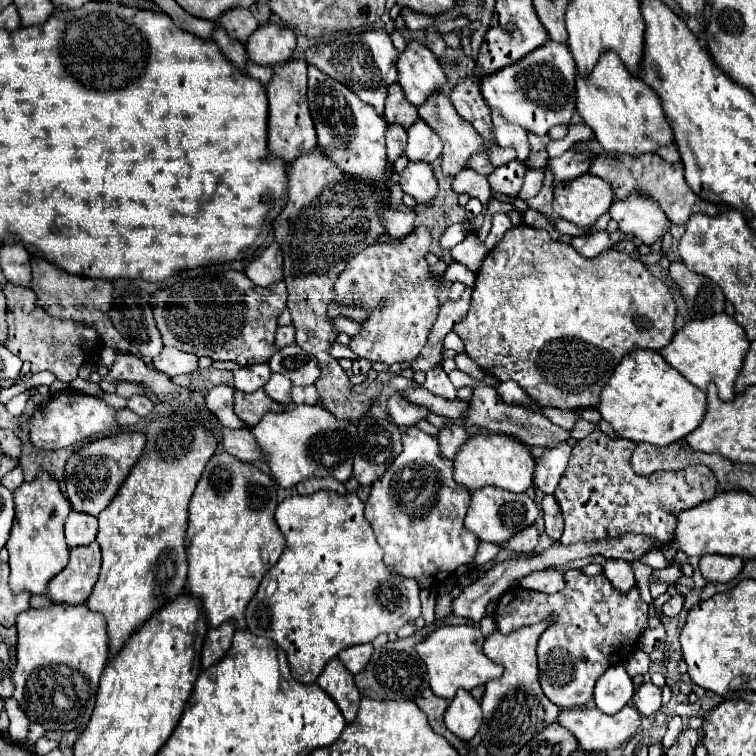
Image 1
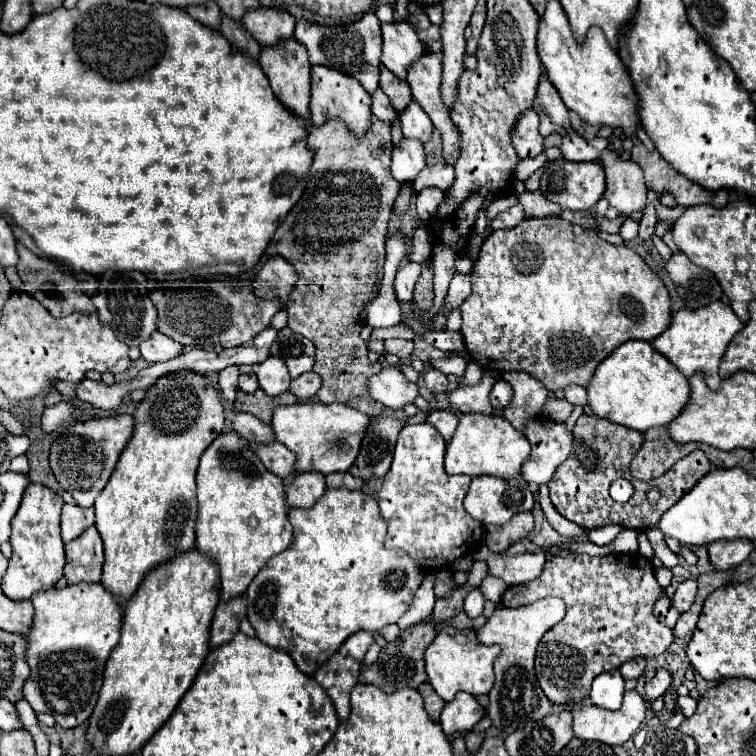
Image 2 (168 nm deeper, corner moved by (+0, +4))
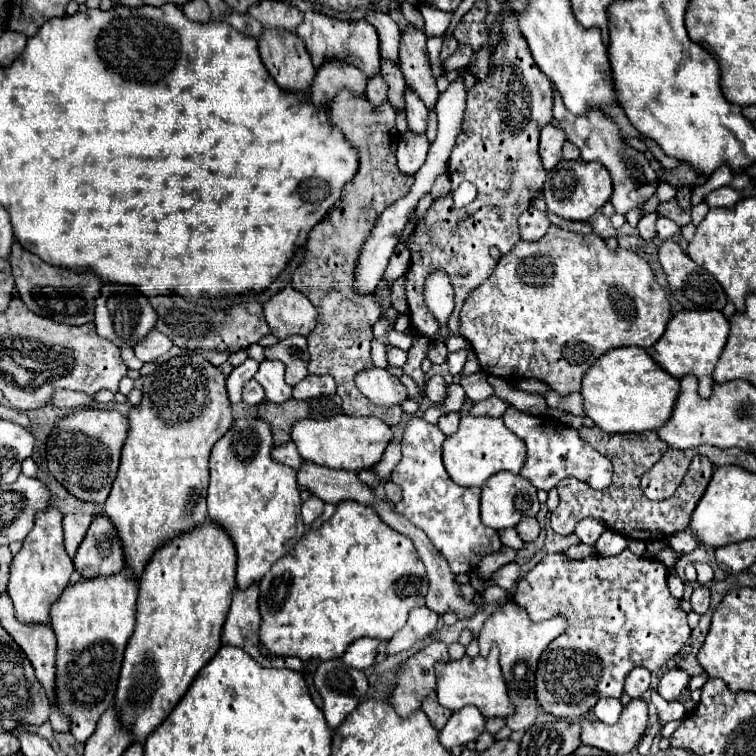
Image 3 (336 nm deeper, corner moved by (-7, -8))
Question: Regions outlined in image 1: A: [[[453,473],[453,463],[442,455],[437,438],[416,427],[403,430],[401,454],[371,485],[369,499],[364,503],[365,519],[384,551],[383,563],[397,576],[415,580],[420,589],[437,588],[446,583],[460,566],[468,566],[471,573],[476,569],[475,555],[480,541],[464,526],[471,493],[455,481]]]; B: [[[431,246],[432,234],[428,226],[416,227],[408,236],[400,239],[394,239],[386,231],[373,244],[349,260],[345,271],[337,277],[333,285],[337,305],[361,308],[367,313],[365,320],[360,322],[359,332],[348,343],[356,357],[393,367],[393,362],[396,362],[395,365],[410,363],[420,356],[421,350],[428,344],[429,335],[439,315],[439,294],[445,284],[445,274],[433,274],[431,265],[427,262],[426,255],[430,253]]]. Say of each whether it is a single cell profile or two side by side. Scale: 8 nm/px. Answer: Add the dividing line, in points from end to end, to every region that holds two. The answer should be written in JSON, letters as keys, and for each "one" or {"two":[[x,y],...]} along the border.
{"A":"one","B":"one"}

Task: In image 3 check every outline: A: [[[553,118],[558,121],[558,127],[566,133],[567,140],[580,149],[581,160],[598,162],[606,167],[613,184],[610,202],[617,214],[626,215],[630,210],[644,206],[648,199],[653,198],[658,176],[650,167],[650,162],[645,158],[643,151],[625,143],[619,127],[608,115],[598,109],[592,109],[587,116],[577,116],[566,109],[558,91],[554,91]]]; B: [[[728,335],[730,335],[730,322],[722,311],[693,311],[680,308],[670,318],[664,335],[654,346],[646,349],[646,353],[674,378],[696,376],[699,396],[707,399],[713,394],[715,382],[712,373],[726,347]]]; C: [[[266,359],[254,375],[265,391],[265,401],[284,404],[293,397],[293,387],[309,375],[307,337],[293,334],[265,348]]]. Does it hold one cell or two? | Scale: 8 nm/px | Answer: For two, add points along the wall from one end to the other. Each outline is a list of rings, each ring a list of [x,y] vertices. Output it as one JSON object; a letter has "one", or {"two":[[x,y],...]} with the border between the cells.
{"A":"one","B":"one","C":{"two":[[266,359],[275,358],[284,365],[284,380],[292,387]]}}

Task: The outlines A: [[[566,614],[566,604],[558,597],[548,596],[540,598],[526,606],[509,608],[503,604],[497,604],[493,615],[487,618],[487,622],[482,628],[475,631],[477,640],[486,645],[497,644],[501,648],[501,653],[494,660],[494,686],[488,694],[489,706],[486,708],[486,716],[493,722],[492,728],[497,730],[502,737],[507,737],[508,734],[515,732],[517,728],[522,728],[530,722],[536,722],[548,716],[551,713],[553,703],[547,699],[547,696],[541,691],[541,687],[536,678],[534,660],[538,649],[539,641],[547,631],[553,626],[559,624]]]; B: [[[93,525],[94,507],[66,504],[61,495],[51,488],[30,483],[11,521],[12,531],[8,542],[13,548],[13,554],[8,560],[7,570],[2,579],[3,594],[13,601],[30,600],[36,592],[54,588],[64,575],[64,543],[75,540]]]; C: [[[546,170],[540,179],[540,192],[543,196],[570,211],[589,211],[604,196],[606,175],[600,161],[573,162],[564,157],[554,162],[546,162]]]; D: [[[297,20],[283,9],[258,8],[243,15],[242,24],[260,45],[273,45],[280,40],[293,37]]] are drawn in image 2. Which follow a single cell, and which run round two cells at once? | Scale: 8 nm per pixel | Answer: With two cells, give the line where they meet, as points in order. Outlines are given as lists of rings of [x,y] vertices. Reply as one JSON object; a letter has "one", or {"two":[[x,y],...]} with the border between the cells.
{"A":"one","B":{"two":[[65,503],[59,514],[59,534],[64,542]]},"C":"one","D":"one"}

